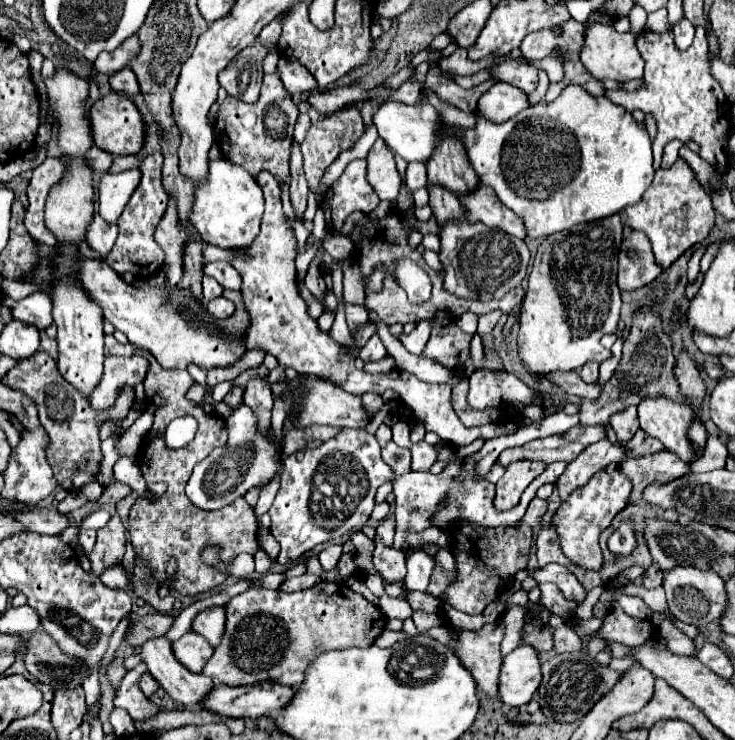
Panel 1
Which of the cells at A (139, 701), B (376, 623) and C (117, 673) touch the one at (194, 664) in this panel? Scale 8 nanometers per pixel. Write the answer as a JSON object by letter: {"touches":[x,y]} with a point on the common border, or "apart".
{"A":"apart","B":{"touches":[207,660]},"C":"apart"}

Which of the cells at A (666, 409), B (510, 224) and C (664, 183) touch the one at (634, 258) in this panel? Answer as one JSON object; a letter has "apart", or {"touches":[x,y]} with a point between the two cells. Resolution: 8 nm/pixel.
{"A":"apart","B":"apart","C":{"touches":[650,246]}}

